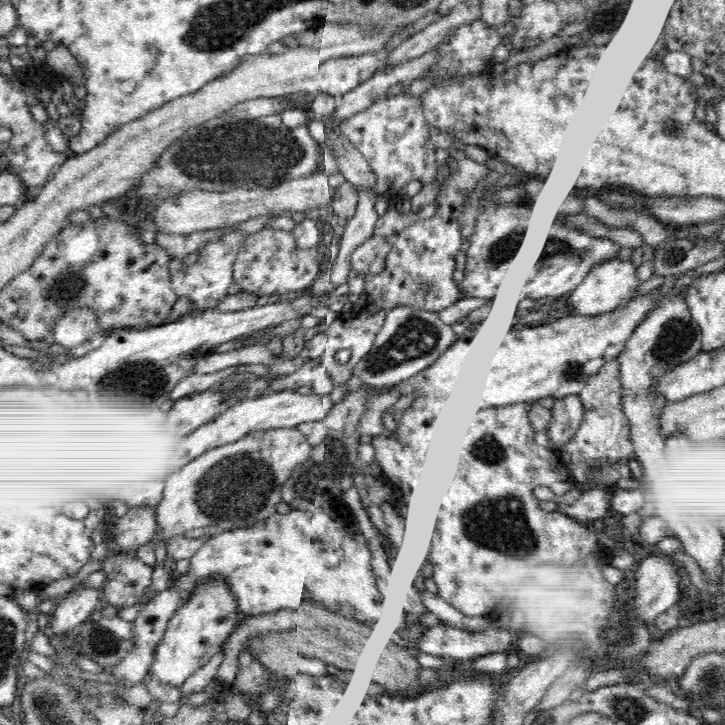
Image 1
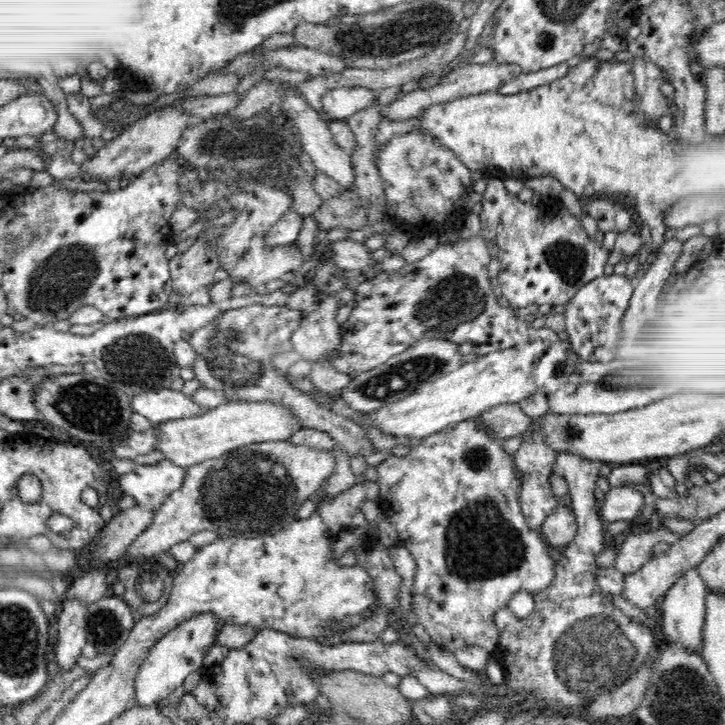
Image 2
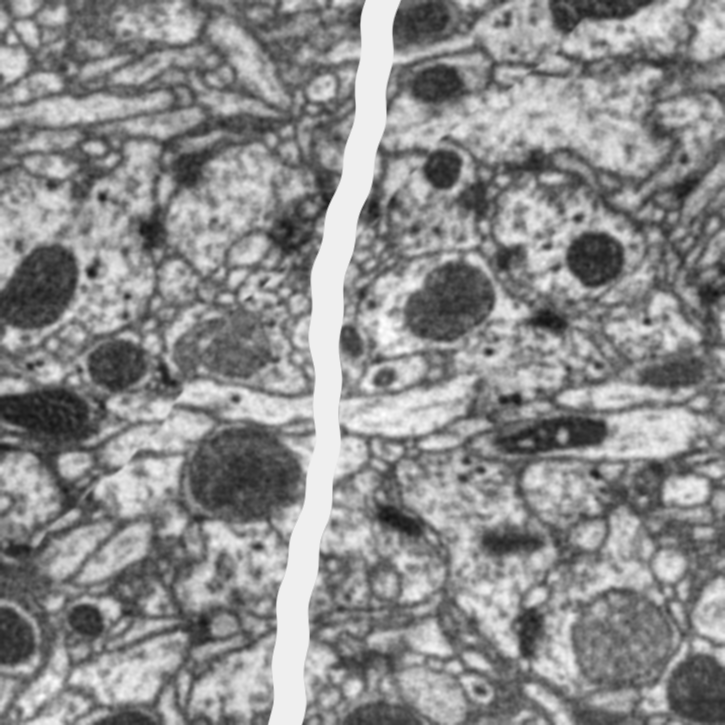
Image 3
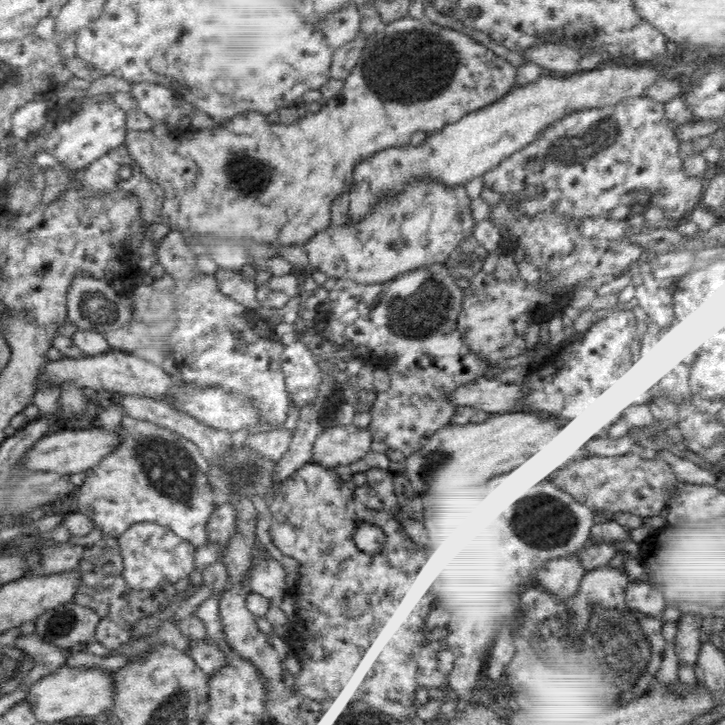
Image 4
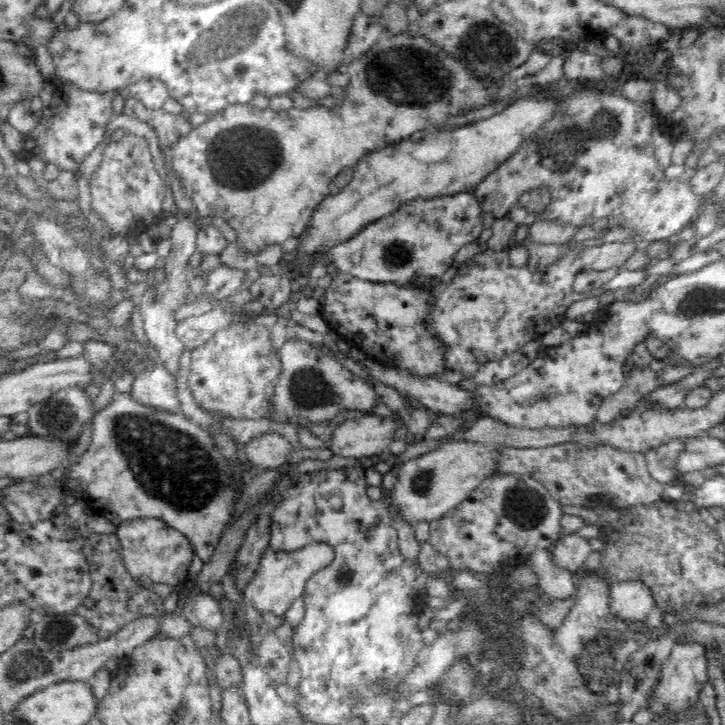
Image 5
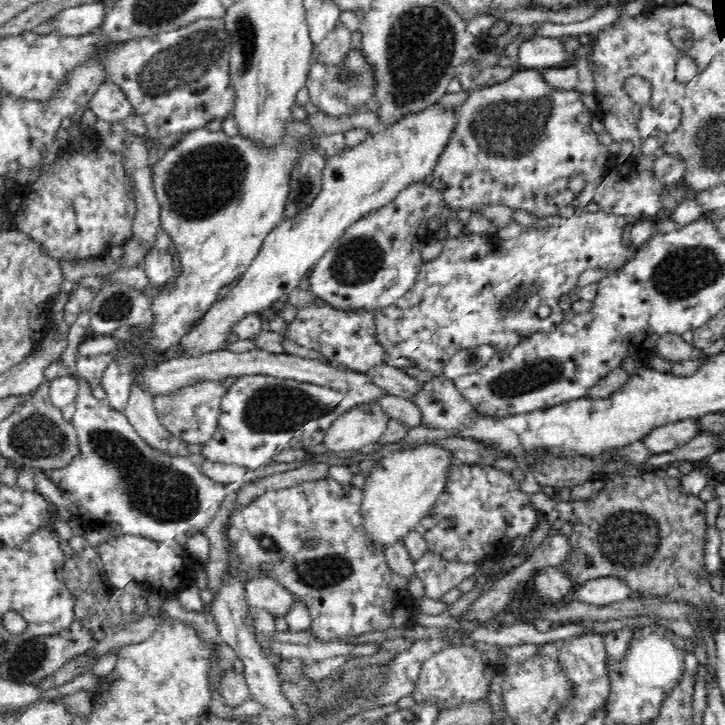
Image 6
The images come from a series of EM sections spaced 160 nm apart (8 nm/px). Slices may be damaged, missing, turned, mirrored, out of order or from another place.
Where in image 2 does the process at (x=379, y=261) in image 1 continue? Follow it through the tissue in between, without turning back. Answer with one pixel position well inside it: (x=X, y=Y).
(x=353, y=257)

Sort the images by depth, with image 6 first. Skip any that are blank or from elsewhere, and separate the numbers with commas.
6, 5, 4, 3, 2, 1

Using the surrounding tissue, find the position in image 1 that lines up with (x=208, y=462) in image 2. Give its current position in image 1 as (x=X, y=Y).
(x=193, y=467)

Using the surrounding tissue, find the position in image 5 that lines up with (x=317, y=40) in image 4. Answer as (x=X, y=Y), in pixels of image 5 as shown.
(x=312, y=35)

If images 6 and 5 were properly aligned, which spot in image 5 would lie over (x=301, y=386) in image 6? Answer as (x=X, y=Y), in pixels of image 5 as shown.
(x=338, y=368)

